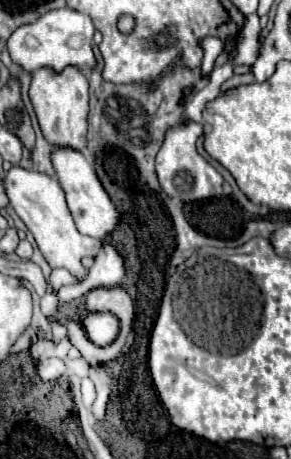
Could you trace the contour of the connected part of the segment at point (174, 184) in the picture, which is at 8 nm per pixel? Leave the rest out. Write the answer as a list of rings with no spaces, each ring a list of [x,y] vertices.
[[[179,121],[165,131],[163,145],[157,153],[157,175],[163,191],[167,191],[171,197],[179,197],[183,201],[199,201],[207,197],[219,197],[223,193],[221,173],[197,151],[197,139],[201,135],[203,123],[195,121]]]

